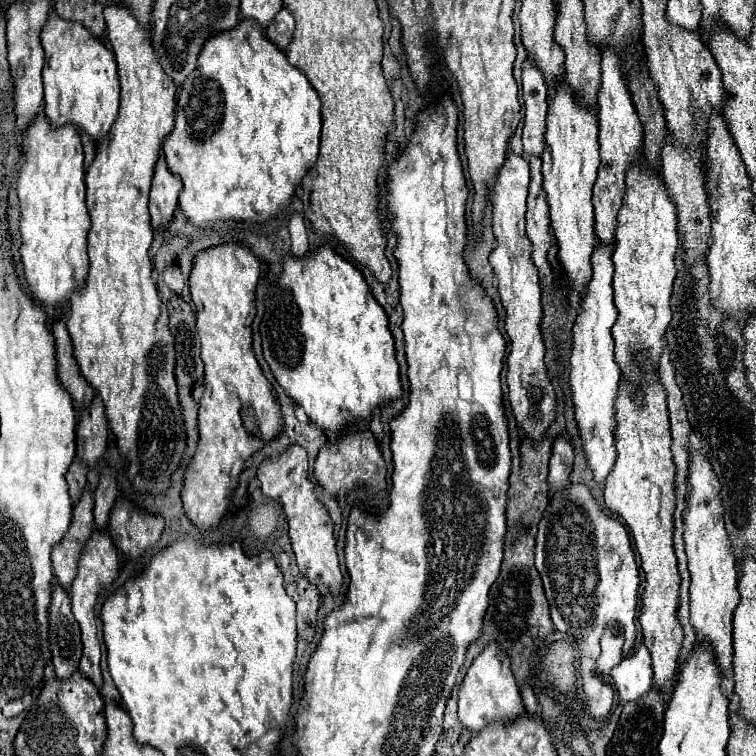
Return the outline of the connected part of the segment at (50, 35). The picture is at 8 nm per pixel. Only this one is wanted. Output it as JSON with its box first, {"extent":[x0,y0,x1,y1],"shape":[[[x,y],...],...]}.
{"extent":[41,14,119,142],"shape":[[[49,14],[41,44],[45,50],[43,86],[45,114],[53,126],[73,122],[79,132],[87,132],[93,142],[99,142],[113,126],[119,108],[119,78],[113,52],[95,38],[81,22],[65,20],[59,14]]]}

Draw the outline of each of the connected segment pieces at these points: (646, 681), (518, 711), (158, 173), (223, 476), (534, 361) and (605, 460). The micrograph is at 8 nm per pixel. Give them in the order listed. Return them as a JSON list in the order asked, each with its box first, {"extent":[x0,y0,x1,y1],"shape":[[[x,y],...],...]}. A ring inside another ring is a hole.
[{"extent":[603,642,653,704],"shape":[[[641,642],[629,658],[623,658],[619,666],[615,666],[609,674],[603,674],[609,684],[615,684],[619,690],[621,704],[635,702],[643,694],[649,692],[653,684],[653,668],[651,668],[651,654],[647,646]]]},{"extent":[459,644,525,734],"shape":[[[487,644],[487,648],[473,660],[471,668],[467,670],[461,686],[459,686],[459,720],[467,726],[473,734],[495,720],[507,722],[507,718],[519,718],[525,708],[521,702],[521,694],[517,682],[511,672],[511,658],[499,648],[499,644]]]},{"extent":[149,154,181,226],"shape":[[[163,154],[157,160],[155,174],[153,174],[153,184],[151,184],[151,194],[149,194],[149,212],[151,212],[151,224],[153,226],[165,226],[173,218],[175,206],[179,202],[181,194],[181,180],[175,176],[163,158]]]},{"extent":[181,242,283,532],"shape":[[[223,242],[205,248],[193,258],[189,276],[191,300],[197,308],[197,332],[201,338],[201,358],[205,362],[205,392],[199,400],[199,444],[185,468],[181,500],[185,514],[201,532],[215,528],[229,506],[229,496],[237,486],[237,478],[245,460],[271,442],[283,428],[279,402],[271,390],[271,382],[263,376],[261,366],[251,348],[251,324],[256,316],[255,288],[259,280],[259,260],[249,246],[239,242]]]},{"extent":[489,150,555,442],"shape":[[[507,150],[503,170],[497,172],[491,204],[493,204],[493,232],[497,238],[497,246],[489,256],[489,262],[497,276],[499,296],[503,300],[507,318],[505,330],[511,338],[511,352],[509,352],[509,372],[507,372],[507,386],[509,386],[509,400],[515,412],[519,426],[523,432],[533,440],[539,442],[547,430],[547,426],[555,418],[555,390],[547,378],[543,354],[543,338],[539,330],[541,322],[541,288],[539,276],[535,272],[535,264],[531,264],[531,240],[525,236],[525,210],[527,210],[527,190],[529,190],[529,162],[523,156],[513,154]]]},{"extent":[569,242,621,488],"shape":[[[595,242],[595,250],[591,256],[593,274],[589,284],[585,286],[581,298],[581,310],[577,314],[573,326],[573,348],[569,358],[569,384],[573,390],[573,404],[575,404],[575,420],[579,422],[579,434],[583,440],[583,450],[587,454],[587,462],[595,474],[595,482],[605,488],[605,478],[615,464],[615,438],[613,438],[613,424],[615,424],[615,394],[619,388],[621,370],[615,364],[613,356],[613,336],[611,326],[617,320],[617,308],[613,304],[611,292],[611,276],[613,276],[613,256],[615,242]]]}]

